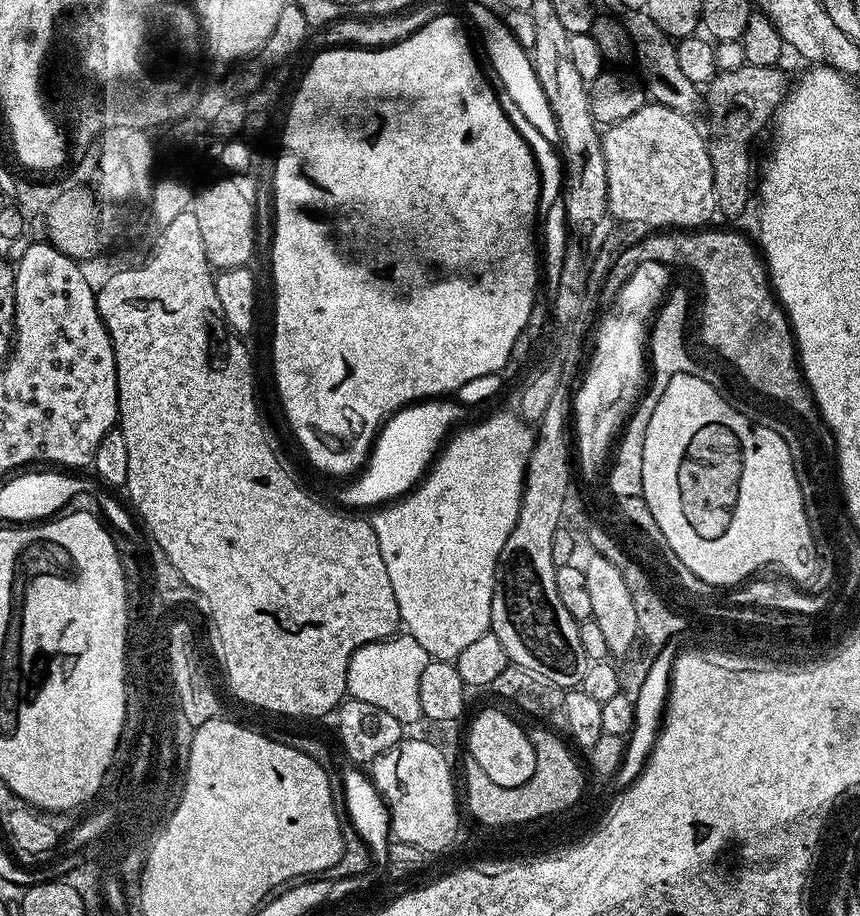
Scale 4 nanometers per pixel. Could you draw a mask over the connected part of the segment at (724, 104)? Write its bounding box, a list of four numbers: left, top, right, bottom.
[706,63,790,216]

